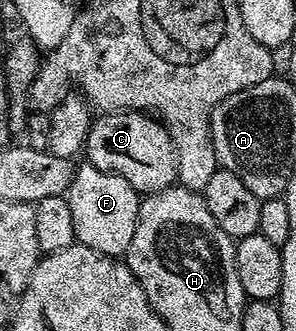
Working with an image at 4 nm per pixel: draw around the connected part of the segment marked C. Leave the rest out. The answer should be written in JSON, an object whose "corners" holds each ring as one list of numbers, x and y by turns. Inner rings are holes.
{"corners":[[140,110,105,112,94,117,83,151,88,165,109,174,123,176,138,195,157,194,174,185,177,177,177,149,165,123]]}

